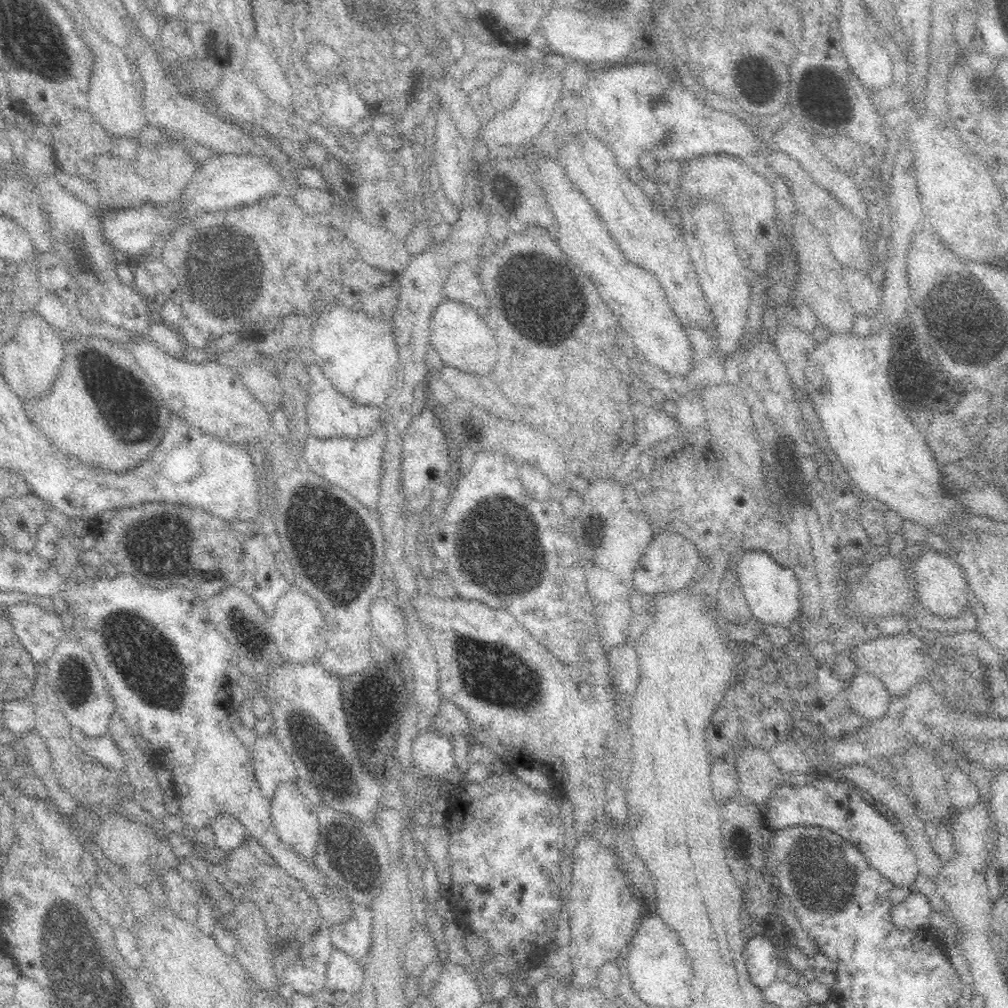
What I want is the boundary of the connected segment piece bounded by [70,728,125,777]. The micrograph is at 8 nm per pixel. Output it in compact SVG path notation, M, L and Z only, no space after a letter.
M73 728L70 733L71 737L74 738L74 742L88 756L96 758L100 764L112 768L112 770L124 777L125 762L122 751L120 751L116 741L109 734L102 736L102 738L86 738L77 728Z

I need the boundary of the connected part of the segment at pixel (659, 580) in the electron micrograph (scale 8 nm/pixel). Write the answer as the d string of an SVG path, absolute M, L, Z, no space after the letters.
M660 534L638 559L638 566L633 570L634 589L647 595L684 589L693 580L694 572L700 572L703 567L702 556L692 542L678 534Z

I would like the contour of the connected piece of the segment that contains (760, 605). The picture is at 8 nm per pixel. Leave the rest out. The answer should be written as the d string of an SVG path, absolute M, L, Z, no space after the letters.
M744 552L736 574L748 608L752 610L752 618L760 618L758 622L776 622L772 624L774 632L783 632L801 614L801 594L800 586L796 586L796 574L792 570L780 568L768 554Z

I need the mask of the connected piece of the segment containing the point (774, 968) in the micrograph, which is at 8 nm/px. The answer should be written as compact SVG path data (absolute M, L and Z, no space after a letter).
M755 933L746 940L743 956L747 972L754 986L761 991L777 979L781 962L777 959L776 946L774 942Z

